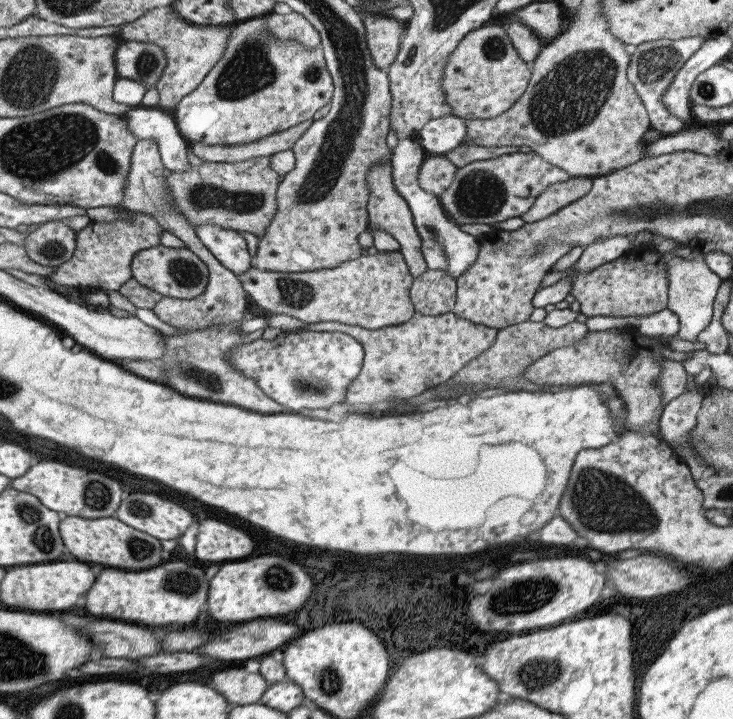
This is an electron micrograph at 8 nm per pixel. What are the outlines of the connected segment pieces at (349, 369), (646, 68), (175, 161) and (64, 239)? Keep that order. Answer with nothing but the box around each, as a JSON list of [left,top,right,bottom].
[[227,331,364,410],[626,36,707,136],[126,106,190,172],[24,221,75,267]]

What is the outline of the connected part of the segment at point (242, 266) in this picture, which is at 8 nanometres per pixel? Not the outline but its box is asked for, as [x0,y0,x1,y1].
[193,224,251,275]

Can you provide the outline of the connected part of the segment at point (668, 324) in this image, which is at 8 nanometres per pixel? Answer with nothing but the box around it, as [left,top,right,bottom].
[626,308,679,336]

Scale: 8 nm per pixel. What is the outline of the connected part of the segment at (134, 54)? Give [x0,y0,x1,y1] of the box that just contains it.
[115,41,166,89]

